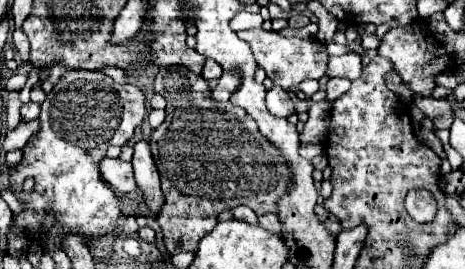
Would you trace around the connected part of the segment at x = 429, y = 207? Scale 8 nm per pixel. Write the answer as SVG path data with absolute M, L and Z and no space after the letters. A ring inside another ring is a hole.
M413 189L413 191L409 191L409 195L405 199L405 209L415 221L427 223L427 221L433 221L433 215L437 211L437 203L435 203L435 197L431 191Z

